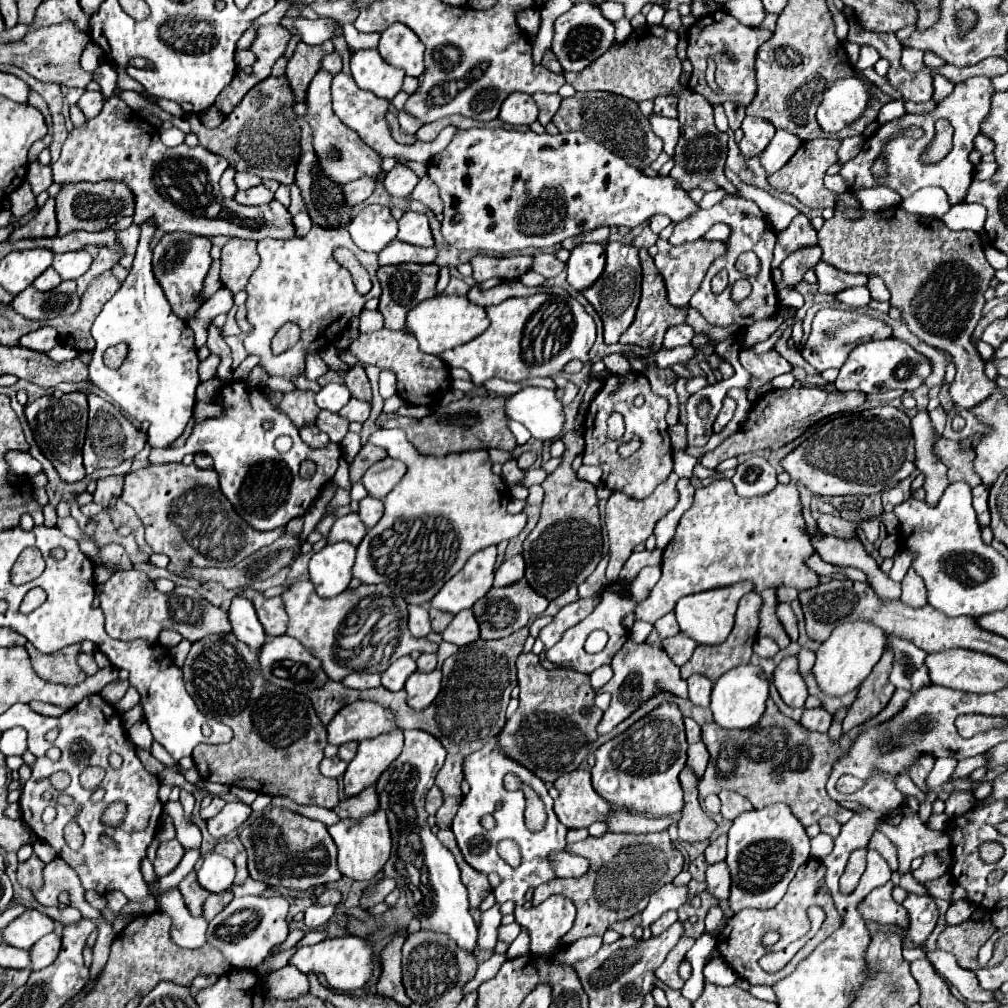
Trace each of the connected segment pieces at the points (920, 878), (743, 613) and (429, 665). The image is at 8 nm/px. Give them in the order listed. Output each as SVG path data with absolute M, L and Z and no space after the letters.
M929 854L929 856L925 856L925 862L913 872L913 876L915 876L917 882L929 882L933 878L939 878L939 876L947 874L951 870L951 864L953 864L951 858L941 862L935 854Z
M755 592L745 594L741 598L741 602L739 602L739 608L737 608L737 614L735 614L735 628L729 634L729 638L719 646L697 646L691 660L681 666L681 676L687 680L691 674L703 674L711 682L717 682L717 678L723 676L727 670L731 670L735 666L741 666L741 664L749 664L751 648L753 648L753 644L757 640L761 608L763 608L763 598L759 594L755 594Z
M421 654L417 660L419 672L433 672L437 666L437 654Z

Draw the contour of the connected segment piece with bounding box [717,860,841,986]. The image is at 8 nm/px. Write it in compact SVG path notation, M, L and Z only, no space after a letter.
M807 860L795 874L795 878L791 880L789 884L789 890L787 894L783 896L783 900L769 908L769 910L753 910L753 908L747 908L743 912L737 912L729 922L727 926L723 928L723 932L717 934L717 950L721 954L721 958L735 970L737 976L749 980L749 984L765 984L765 986L771 986L773 982L781 980L783 976L787 976L787 966L779 972L765 972L757 962L759 958L763 956L765 952L765 946L763 946L763 936L767 932L779 932L781 934L781 940L773 946L773 948L785 948L789 942L801 938L807 934L809 930L809 920L805 916L805 910L809 906L821 906L825 910L825 922L821 926L821 930L797 952L797 956L791 960L793 964L799 964L799 960L803 956L809 956L813 952L813 948L823 942L839 924L841 924L841 916L839 912L835 910L833 906L833 900L831 900L831 894L827 892L827 888L823 890L823 864L819 860Z

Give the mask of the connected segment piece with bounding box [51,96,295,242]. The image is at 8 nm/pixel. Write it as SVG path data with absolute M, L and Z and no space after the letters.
M113 96L107 104L103 104L103 110L93 118L87 120L85 128L75 128L69 138L63 144L61 158L51 164L54 183L65 182L101 182L101 180L115 180L123 182L135 196L135 224L141 224L147 218L155 218L157 228L165 232L189 232L189 234L201 234L201 236L235 236L235 238L247 238L247 240L261 240L261 238L295 238L295 226L293 216L285 214L285 206L271 206L271 210L257 210L255 206L245 206L235 200L227 200L219 192L219 178L227 168L227 160L221 156L215 156L203 146L189 148L187 144L181 144L177 148L169 148L161 142L157 128L145 120L139 118L137 112L133 112L121 98Z

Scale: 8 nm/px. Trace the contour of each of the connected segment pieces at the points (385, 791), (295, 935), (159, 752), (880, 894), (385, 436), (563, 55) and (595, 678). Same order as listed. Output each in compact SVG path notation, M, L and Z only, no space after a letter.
M407 730L405 732L405 748L397 760L389 764L389 768L379 776L375 790L379 796L379 806L387 812L389 828L391 828L391 858L383 866L383 878L393 878L399 890L405 890L407 906L421 922L423 930L447 934L461 950L475 952L477 948L477 924L469 914L467 888L459 880L459 868L453 854L443 848L435 834L431 834L427 826L425 812L425 794L435 782L435 774L445 762L443 744L423 732L423 730Z
M299 929L290 931L286 940L283 943L274 946L271 950L271 953L277 954L294 947L302 939L303 936L304 932Z
M153 742L153 744L151 744L151 754L153 754L157 760L163 760L163 764L167 764L167 768L173 768L173 770L175 770L175 760L171 760L171 756L167 754L167 750L165 750L161 744Z
M887 882L879 888L875 888L875 892L869 892L869 896L859 904L859 914L873 924L893 924L897 922L901 928L907 926L907 912L901 904L897 904L891 898L891 890L893 890L893 882Z
M377 430L377 432L373 432L373 434L369 436L369 442L387 450L391 458L399 458L401 462L405 462L407 474L405 474L405 476L401 478L401 482L383 498L383 502L385 502L385 514L383 514L383 518L377 522L377 526L373 526L371 530L367 530L365 538L363 538L361 544L357 546L357 558L355 558L355 564L353 564L353 578L359 578L363 584L379 584L379 582L383 582L383 584L387 584L387 586L393 590L395 596L405 598L407 604L427 604L427 602L443 588L443 584L445 584L449 578L453 578L453 576L465 566L465 562L467 562L475 552L479 552L479 550L483 550L483 548L487 548L487 546L497 546L497 544L503 542L503 540L511 540L511 538L515 538L515 536L523 530L523 526L525 526L525 522L527 522L527 516L525 516L523 512L521 512L521 514L507 514L509 490L507 490L507 484L501 480L501 476L491 474L491 460L489 460L489 456L487 456L487 450L471 450L471 452L459 452L459 454L455 452L455 454L443 456L443 458L437 458L437 456L423 456L423 454L419 454L419 452L415 450L415 446L413 446L411 442L407 442L403 430Z
M591 2L573 4L569 12L555 20L555 38L553 38L553 52L561 62L563 70L583 70L599 56L603 56L611 44L615 44L615 24L601 14L601 8Z
M601 666L599 670L593 670L593 672L589 674L589 678L591 678L591 686L593 686L595 690L599 690L601 686L605 686L605 684L613 678L613 668L611 668L611 666Z

